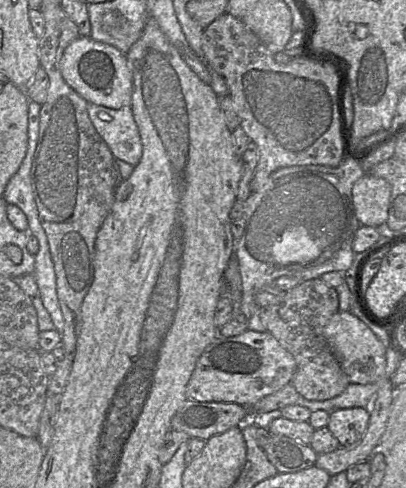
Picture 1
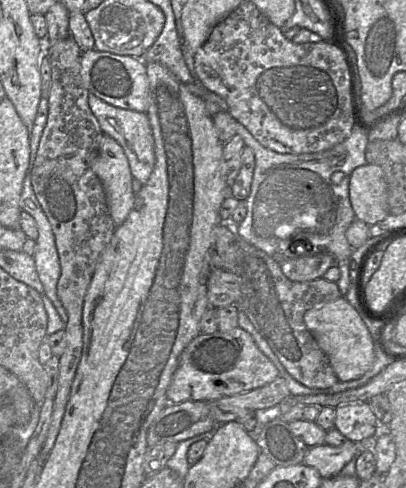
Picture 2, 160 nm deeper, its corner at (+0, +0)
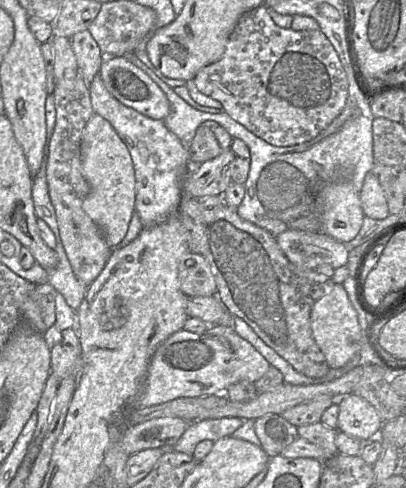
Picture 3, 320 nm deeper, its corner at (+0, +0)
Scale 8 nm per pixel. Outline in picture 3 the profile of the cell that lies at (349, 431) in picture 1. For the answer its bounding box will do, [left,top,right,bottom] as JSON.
[337,393,384,442]

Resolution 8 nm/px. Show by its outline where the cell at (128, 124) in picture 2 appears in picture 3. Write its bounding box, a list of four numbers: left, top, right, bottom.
[89,73,191,228]

